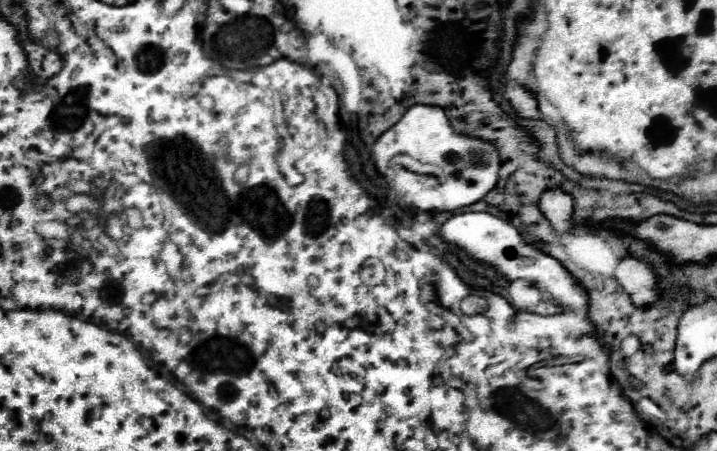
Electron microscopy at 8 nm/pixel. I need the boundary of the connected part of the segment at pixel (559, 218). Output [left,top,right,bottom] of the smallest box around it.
[538,189,574,233]

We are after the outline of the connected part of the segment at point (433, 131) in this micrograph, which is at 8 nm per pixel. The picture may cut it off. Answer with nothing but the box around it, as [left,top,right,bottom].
[372,105,500,223]

